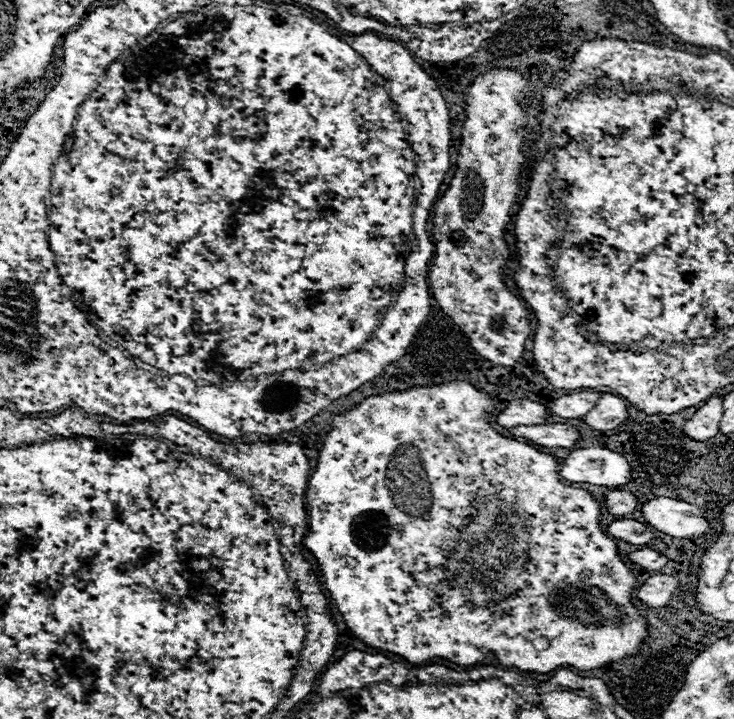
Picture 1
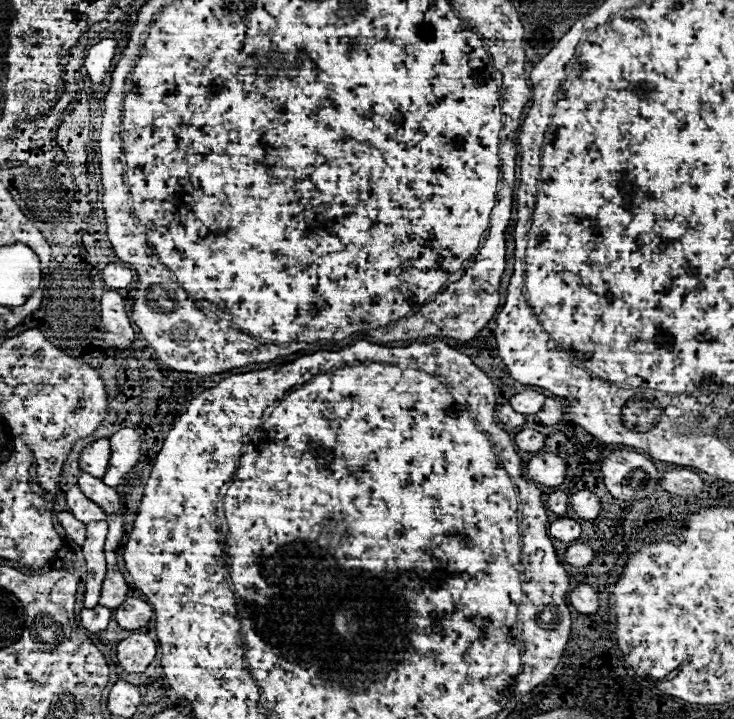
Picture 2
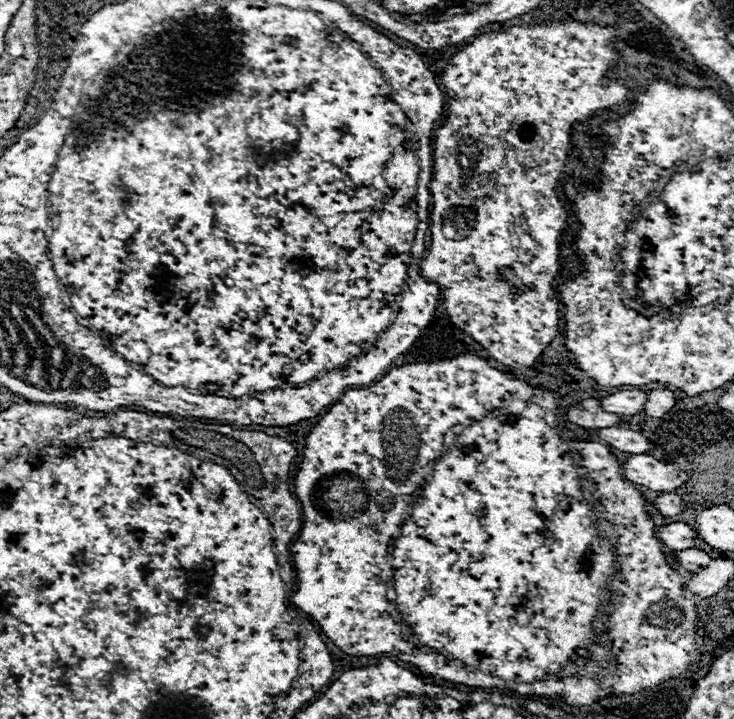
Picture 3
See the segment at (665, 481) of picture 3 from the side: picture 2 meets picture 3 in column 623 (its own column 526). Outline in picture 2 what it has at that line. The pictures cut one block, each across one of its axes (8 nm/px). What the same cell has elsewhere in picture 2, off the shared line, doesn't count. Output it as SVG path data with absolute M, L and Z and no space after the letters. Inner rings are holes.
M538 452L526 464L526 476L544 486L560 486L566 480L566 462L552 452Z

